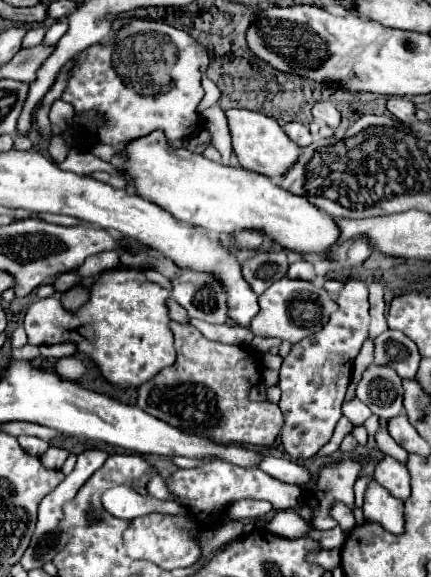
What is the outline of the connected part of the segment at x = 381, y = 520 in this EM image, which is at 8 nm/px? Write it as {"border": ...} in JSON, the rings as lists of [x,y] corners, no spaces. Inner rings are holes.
{"border":[[[370,481],[368,491],[364,495],[364,519],[370,523],[382,525],[386,531],[394,535],[402,535],[404,531],[404,513],[402,501],[392,497],[384,487],[376,481]]]}

